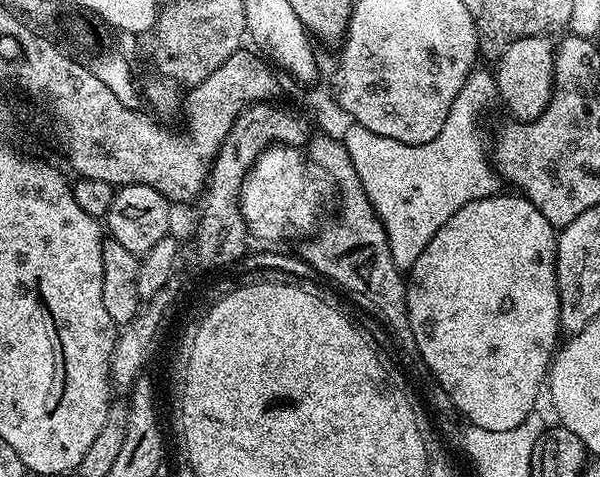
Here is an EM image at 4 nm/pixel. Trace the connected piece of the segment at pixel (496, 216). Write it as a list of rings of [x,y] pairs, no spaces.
[[[503,195],[490,196],[476,199],[460,208],[436,233],[426,249],[421,251],[413,266],[408,270],[406,283],[406,306],[408,307],[408,319],[412,327],[412,335],[416,339],[416,347],[422,356],[422,364],[425,372],[430,372],[435,382],[447,392],[451,406],[457,408],[467,417],[469,424],[476,428],[484,428],[485,431],[509,431],[524,423],[531,413],[535,412],[538,401],[538,392],[543,392],[548,381],[550,363],[554,360],[556,350],[559,348],[560,326],[558,315],[560,299],[556,287],[556,229],[544,219],[544,215],[534,206],[527,197],[513,195],[514,197],[502,197]]]

